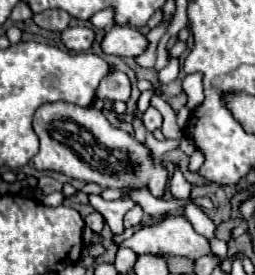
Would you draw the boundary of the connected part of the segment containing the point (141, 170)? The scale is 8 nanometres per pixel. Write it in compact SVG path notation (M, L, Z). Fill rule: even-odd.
M49 102L37 108L33 118L33 130L39 136L39 152L28 164L36 170L60 172L69 178L99 184L103 188L147 186L155 198L163 198L167 190L169 174L163 162L153 160L147 144L139 142L133 134L113 126L101 110L83 108L69 102ZM93 146L99 146L99 148L93 148ZM47 152L61 152L61 154L47 156ZM77 152L91 152L91 162L83 160Z

